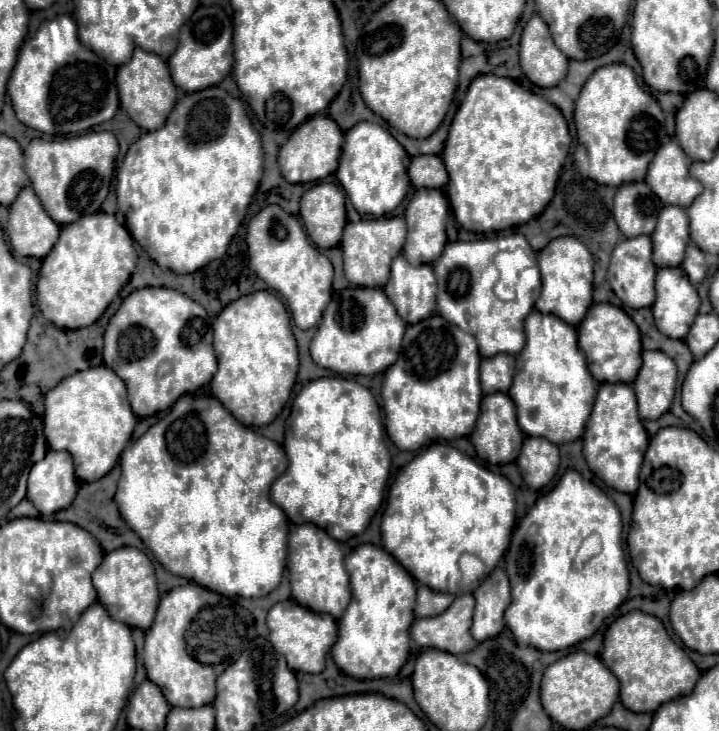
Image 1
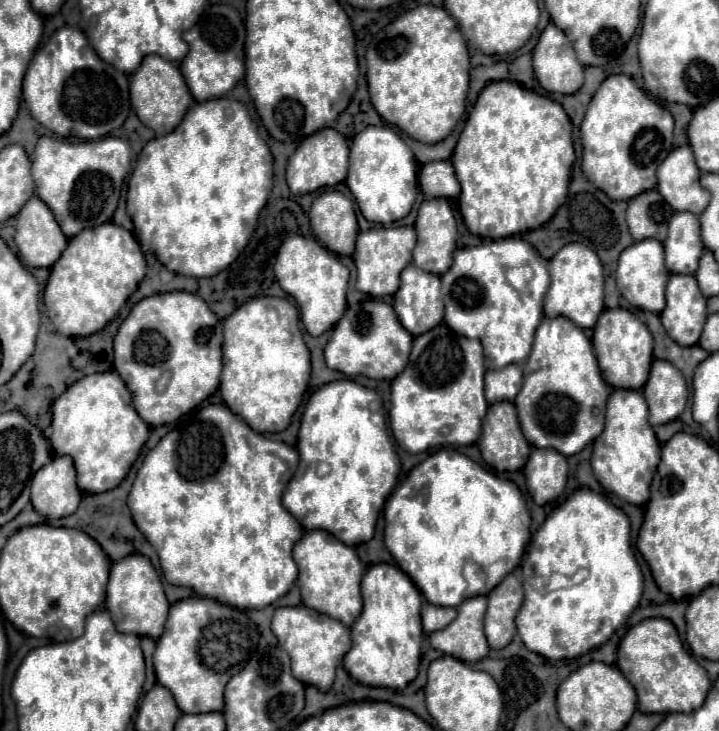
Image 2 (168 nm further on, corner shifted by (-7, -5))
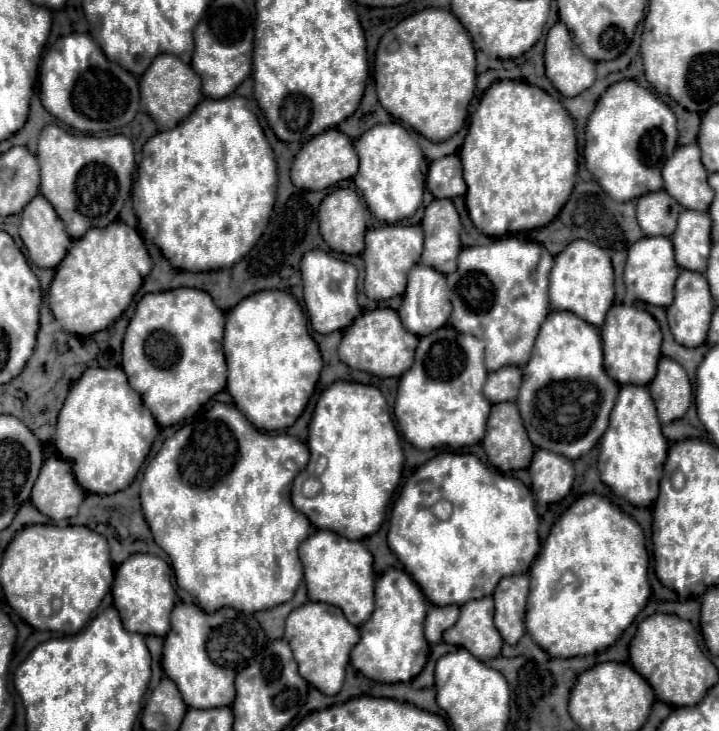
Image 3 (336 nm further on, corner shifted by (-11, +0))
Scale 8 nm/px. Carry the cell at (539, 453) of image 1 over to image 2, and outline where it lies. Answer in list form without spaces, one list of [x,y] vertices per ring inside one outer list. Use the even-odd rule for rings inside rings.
[[[533,449],[525,465],[527,489],[537,505],[555,501],[567,485],[569,465],[555,449]]]

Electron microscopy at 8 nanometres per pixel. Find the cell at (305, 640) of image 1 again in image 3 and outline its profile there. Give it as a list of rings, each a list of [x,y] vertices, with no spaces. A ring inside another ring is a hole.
[[[305,602],[287,616],[285,636],[283,636],[299,664],[299,674],[317,690],[333,696],[341,690],[345,680],[345,666],[349,662],[349,652],[359,642],[359,628],[351,626],[343,612],[331,604]]]

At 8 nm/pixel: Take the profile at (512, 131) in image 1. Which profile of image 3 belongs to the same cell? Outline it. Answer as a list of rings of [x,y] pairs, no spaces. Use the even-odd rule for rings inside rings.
[[[497,80],[471,116],[459,158],[467,182],[465,206],[479,232],[505,236],[535,230],[559,214],[575,186],[575,122],[545,90],[521,80]]]

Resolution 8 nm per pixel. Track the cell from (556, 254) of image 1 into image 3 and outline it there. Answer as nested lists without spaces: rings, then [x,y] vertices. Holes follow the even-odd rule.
[[[587,240],[571,242],[555,256],[549,274],[549,302],[551,310],[569,310],[593,326],[603,326],[605,314],[613,304],[613,268],[609,254]]]

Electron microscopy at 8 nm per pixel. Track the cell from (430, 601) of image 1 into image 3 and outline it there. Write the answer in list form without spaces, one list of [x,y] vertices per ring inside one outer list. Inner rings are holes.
[[[431,606],[425,618],[425,638],[429,644],[441,642],[443,630],[451,628],[459,618],[459,606]]]

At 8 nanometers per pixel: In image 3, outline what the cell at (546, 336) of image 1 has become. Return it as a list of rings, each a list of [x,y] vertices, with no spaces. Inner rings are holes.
[[[551,312],[541,324],[533,356],[523,368],[517,406],[531,442],[575,460],[587,454],[607,430],[619,384],[603,370],[599,330],[571,312]]]

